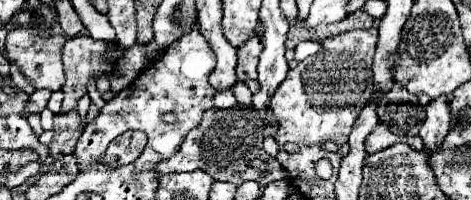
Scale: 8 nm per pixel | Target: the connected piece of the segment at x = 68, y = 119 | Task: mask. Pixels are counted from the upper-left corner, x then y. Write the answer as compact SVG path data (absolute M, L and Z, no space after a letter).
M70 110L70 114L56 114L54 116L54 140L50 142L50 156L40 166L50 166L56 158L74 152L74 146L82 134L80 114Z

